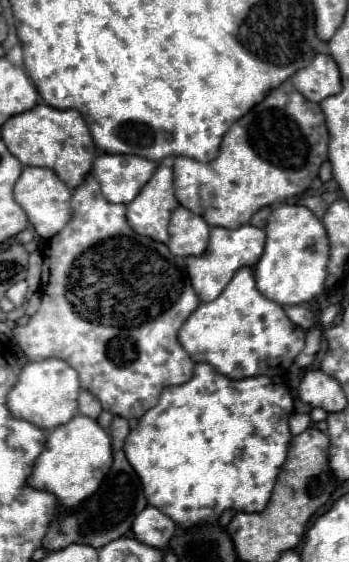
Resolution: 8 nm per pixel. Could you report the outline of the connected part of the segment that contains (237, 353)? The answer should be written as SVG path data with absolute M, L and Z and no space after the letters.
M240 268L224 292L212 300L202 302L182 324L178 332L180 344L194 362L210 362L218 372L230 378L246 376L282 376L292 360L304 348L306 330L296 326L284 308L256 290L252 268Z

